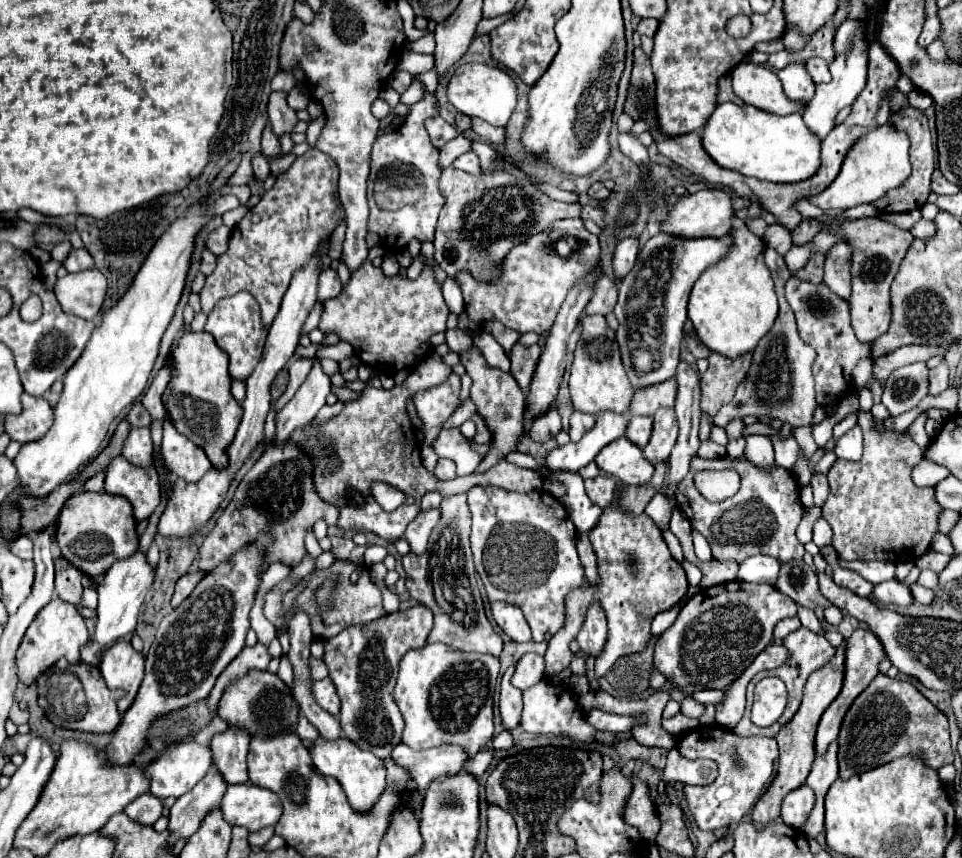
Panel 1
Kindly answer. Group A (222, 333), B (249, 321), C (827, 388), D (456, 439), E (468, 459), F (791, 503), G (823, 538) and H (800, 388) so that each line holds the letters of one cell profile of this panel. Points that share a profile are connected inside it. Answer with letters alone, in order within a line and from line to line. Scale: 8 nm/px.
A B
C
D E
F
G
H

